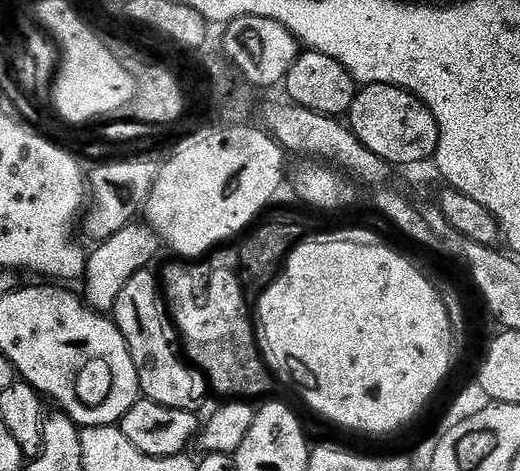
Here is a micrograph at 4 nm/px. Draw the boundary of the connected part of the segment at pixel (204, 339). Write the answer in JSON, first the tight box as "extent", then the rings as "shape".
{"extent":[161,254,273,400],"shape":[[[227,254],[214,258],[198,264],[167,266],[163,274],[161,270],[161,290],[171,320],[186,357],[203,373],[214,393],[224,394],[227,400],[266,399],[273,374],[259,348],[252,299],[239,282],[236,259]]]}

